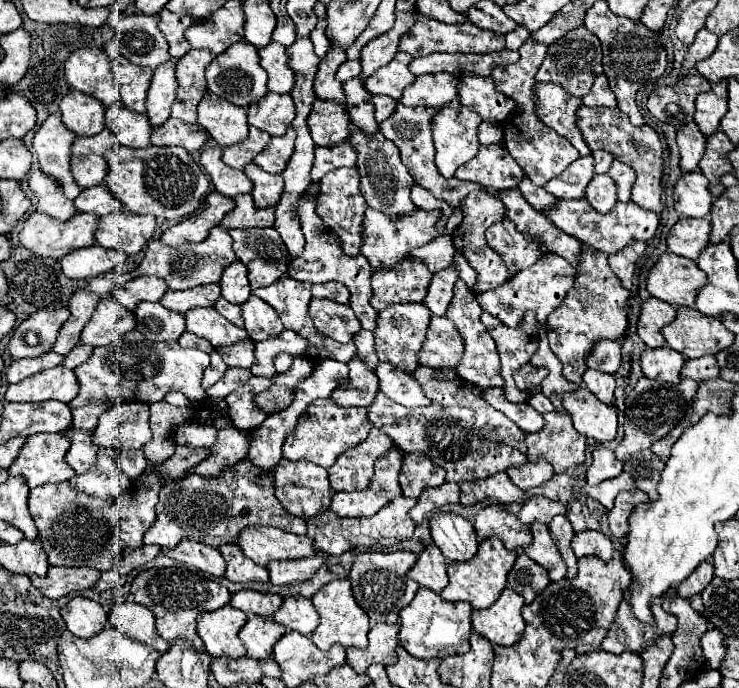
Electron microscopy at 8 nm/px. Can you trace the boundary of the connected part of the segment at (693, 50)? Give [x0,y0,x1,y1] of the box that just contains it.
[681,28,719,76]

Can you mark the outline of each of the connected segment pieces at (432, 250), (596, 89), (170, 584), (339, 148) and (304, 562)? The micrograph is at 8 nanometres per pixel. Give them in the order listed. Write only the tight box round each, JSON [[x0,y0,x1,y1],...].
[[411,234,455,272],[583,74,617,108],[131,568,231,650],[311,138,357,182],[269,554,325,586]]

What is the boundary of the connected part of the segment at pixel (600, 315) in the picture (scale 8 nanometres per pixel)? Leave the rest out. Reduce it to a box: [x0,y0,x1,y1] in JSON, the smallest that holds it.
[547,242,629,384]

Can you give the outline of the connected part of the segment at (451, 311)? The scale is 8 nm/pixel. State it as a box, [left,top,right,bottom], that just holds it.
[445,280,503,388]

